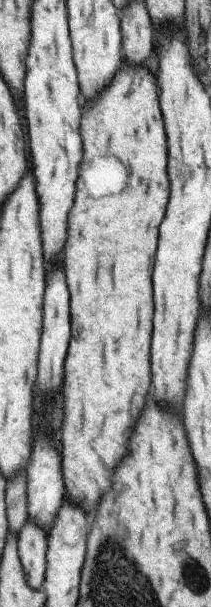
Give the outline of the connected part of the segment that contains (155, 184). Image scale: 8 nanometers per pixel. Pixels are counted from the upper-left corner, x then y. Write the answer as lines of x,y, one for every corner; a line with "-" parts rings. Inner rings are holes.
122,67
120,73
112,79
112,83
106,87
106,93
94,101
88,109
82,109
82,165
78,165
78,185
74,193
74,205
70,209
70,229
68,239
64,245
64,275
66,275
66,287
70,293
70,345
64,361
64,379
62,379
62,427
60,427
60,445
62,445
62,478
65,489
65,499
70,505
82,507
86,513
96,513
100,497
110,489
110,477
116,469
118,461
126,457
128,453
128,439
132,435
132,429
136,425
136,419
140,417
144,409
144,397
150,387
150,357
148,357
148,345
150,345
150,321
152,321
152,289
150,289
150,273
152,273
152,261
154,261
154,249
156,249
156,229
164,215
164,205
168,199
168,179
166,179
166,137
162,127
162,115
158,109
158,95
154,81
150,73
144,67

